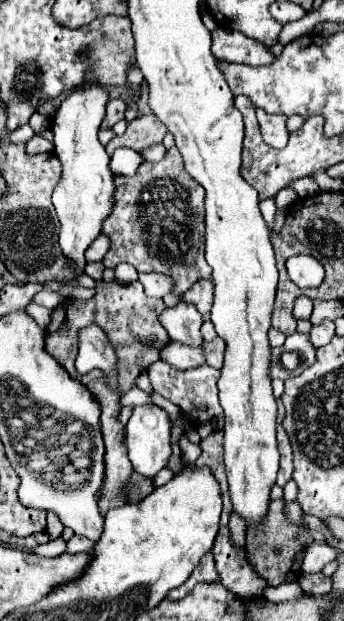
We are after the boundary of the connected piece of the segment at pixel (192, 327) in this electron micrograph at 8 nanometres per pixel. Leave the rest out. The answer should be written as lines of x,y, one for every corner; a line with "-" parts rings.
180,302
174,308
166,308
160,314
160,324
166,328
168,336
176,342
182,342
188,346
200,346
204,342
200,334
202,314
192,304

